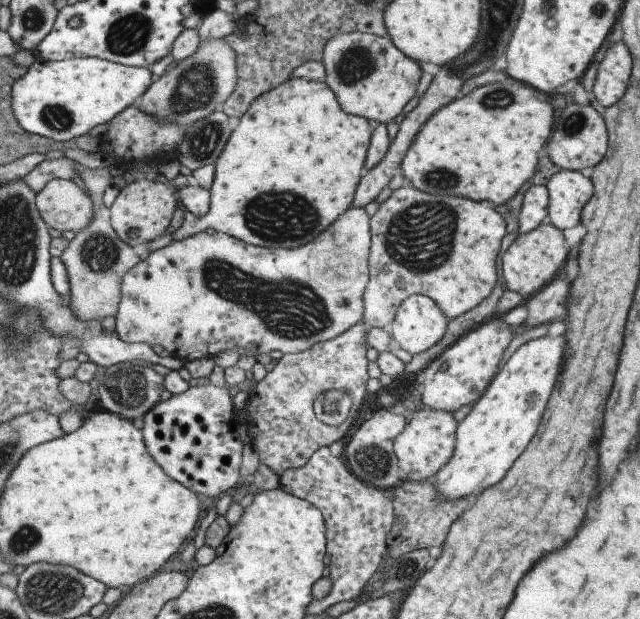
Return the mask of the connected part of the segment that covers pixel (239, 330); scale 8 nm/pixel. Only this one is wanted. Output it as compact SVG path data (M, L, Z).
M350 208L342 218L336 218L324 234L314 242L286 250L260 248L244 240L220 232L200 232L196 236L176 240L174 244L154 250L148 260L142 260L124 278L120 312L116 316L116 332L128 344L162 346L170 356L182 362L216 358L224 350L240 356L260 356L274 350L286 354L304 354L320 342L344 334L362 318L362 290L370 278L366 256L370 252L370 218L360 208Z

